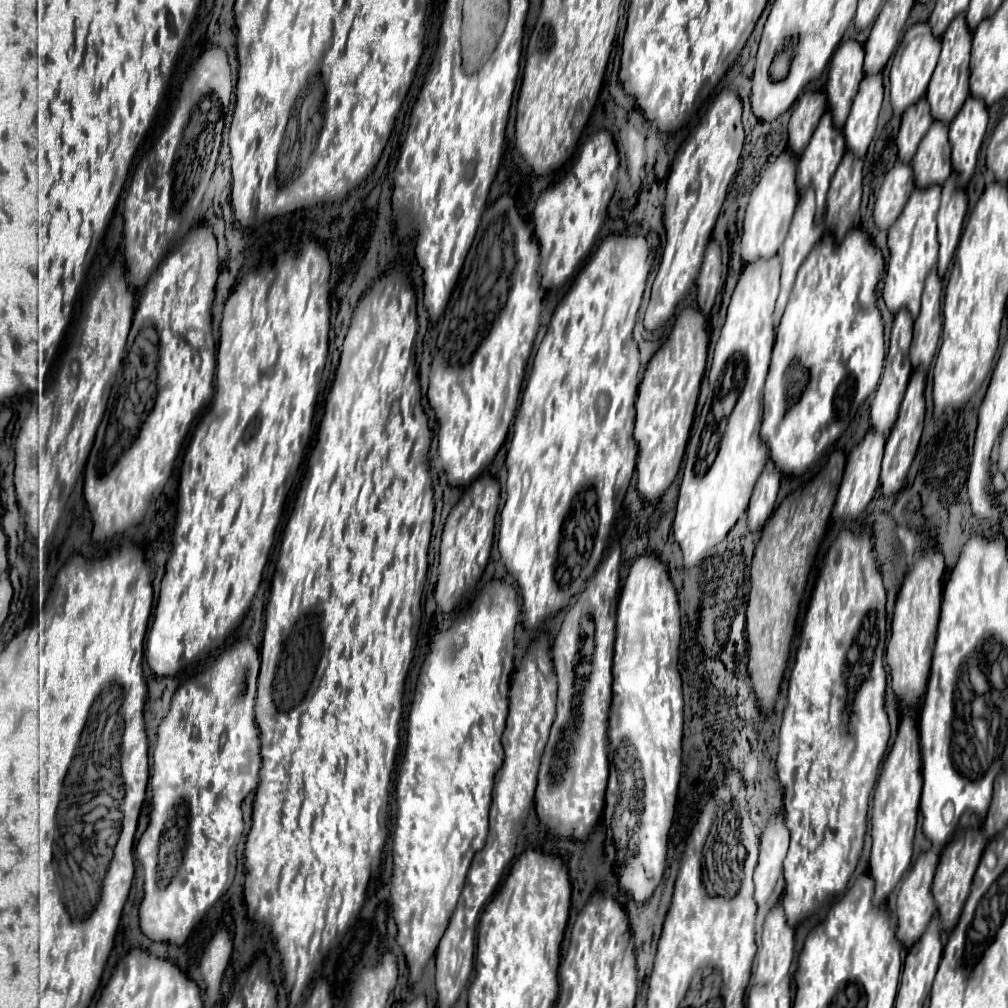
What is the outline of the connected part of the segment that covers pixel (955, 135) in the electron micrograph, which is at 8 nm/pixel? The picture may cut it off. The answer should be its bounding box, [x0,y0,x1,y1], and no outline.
[950,97,988,189]

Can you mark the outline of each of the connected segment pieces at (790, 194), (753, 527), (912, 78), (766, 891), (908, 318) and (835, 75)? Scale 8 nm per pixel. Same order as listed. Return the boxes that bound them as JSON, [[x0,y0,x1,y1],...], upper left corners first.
[[742,151,798,263],[748,461,780,533],[890,23,940,117],[754,817,790,905],[870,309,914,435],[826,41,864,129]]

